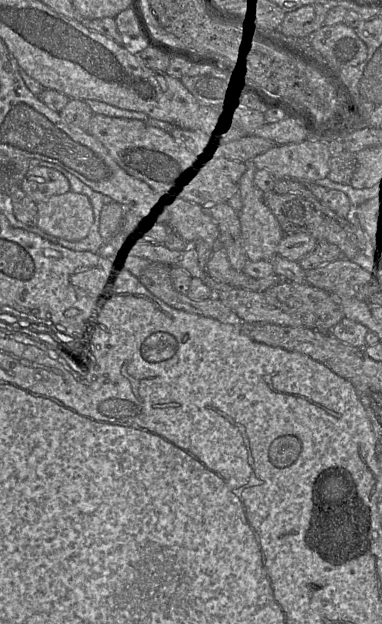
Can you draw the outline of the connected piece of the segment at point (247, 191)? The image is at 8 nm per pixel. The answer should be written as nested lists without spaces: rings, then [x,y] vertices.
[[[252,166],[240,180],[238,194],[242,208],[238,213],[241,240],[247,260],[270,260],[284,233],[275,216],[266,205],[263,193],[254,184]]]

